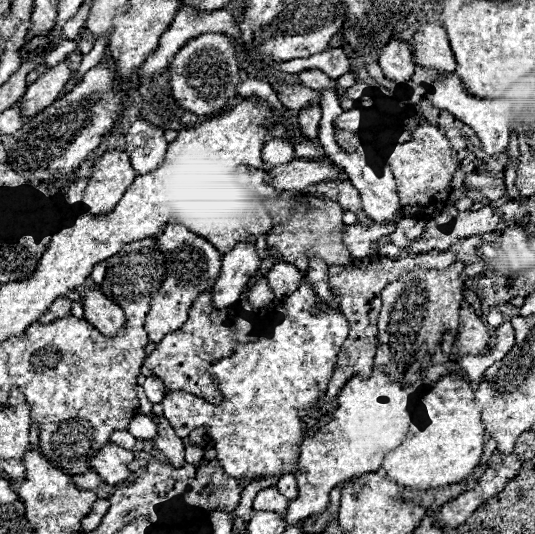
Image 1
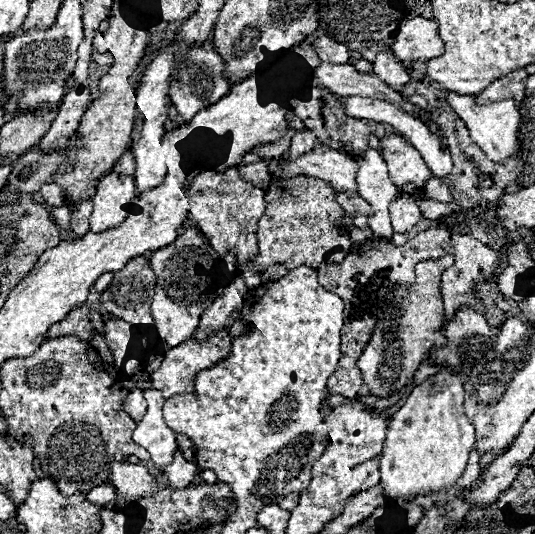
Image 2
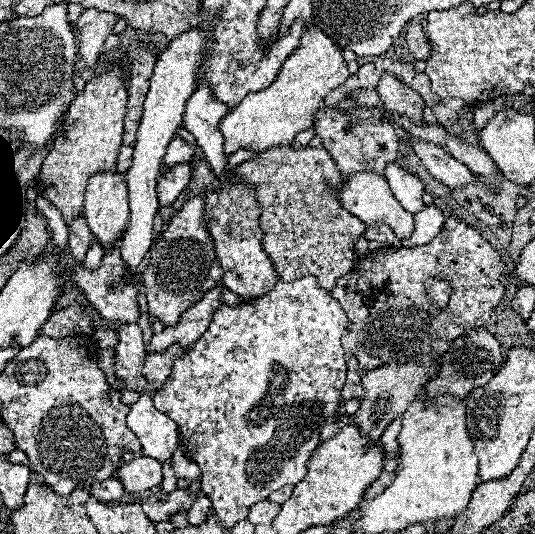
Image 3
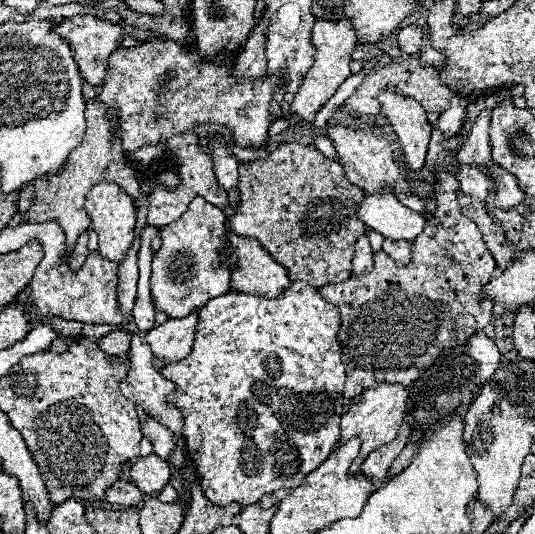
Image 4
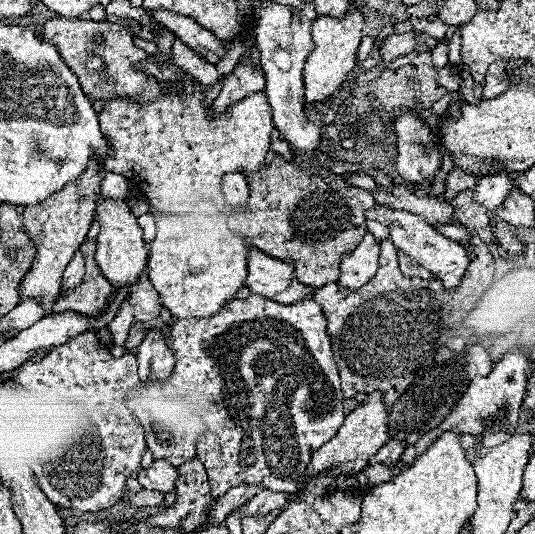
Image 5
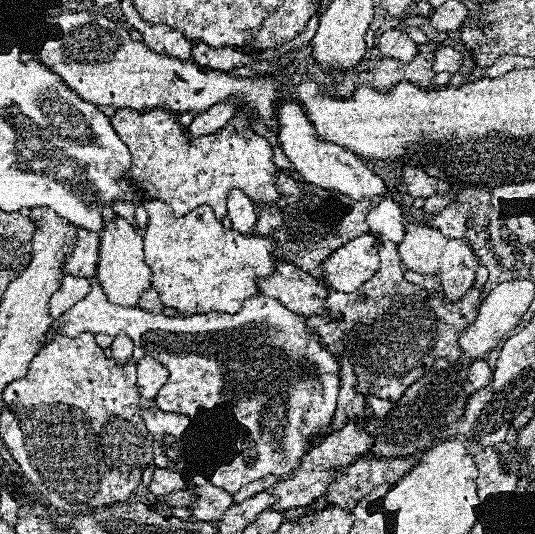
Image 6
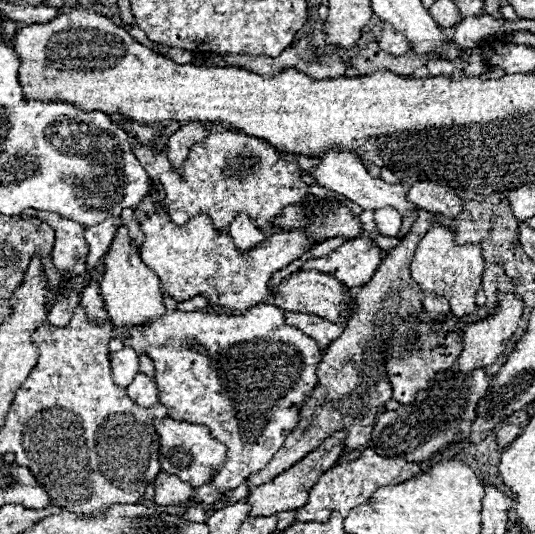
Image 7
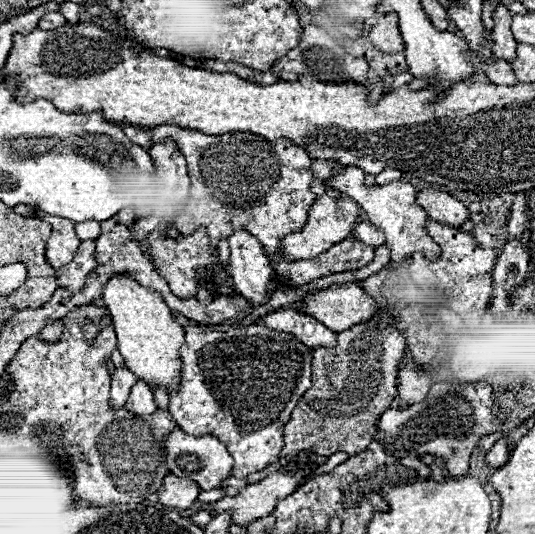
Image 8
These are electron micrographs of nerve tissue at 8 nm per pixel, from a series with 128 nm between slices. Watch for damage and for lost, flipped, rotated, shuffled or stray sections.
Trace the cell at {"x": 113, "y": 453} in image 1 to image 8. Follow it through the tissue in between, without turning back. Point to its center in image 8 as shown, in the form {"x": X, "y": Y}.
{"x": 180, "y": 494}

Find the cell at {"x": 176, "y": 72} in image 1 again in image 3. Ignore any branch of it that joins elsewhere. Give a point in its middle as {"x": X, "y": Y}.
{"x": 203, "y": 116}

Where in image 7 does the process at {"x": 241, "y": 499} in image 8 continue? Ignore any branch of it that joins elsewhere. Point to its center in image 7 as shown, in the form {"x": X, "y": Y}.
{"x": 286, "y": 492}

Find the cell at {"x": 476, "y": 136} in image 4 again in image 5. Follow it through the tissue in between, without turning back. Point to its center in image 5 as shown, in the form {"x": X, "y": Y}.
{"x": 458, "y": 181}

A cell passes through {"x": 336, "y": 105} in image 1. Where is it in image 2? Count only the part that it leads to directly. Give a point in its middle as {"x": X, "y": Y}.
{"x": 377, "y": 189}

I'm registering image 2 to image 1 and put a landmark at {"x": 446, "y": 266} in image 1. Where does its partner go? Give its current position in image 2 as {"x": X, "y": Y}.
{"x": 440, "y": 256}

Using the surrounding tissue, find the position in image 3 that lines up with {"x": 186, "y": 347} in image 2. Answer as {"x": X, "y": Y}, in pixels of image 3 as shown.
{"x": 180, "y": 337}

